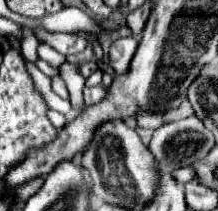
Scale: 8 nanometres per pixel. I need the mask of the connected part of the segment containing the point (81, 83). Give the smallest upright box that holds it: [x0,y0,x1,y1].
[59,62,87,112]

